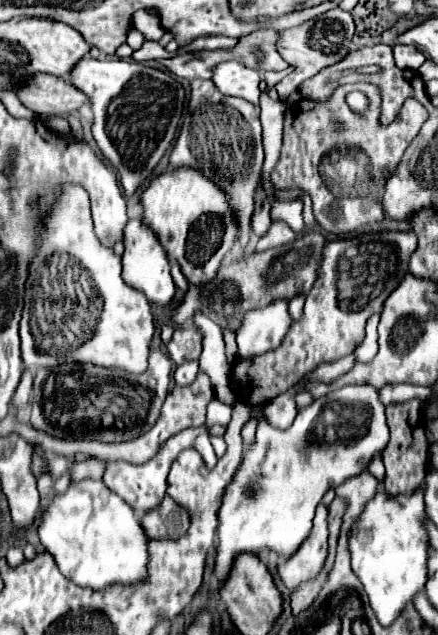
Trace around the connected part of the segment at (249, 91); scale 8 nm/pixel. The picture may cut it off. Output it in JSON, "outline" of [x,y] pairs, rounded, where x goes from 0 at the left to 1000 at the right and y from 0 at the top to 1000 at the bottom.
{"outline":[[[534,94],[502,98],[489,107],[484,129],[516,151],[543,151],[543,154],[557,154],[575,164],[589,164],[589,157],[594,157],[589,132],[598,123],[594,113],[553,104],[553,98],[539,98],[539,101],[530,101],[530,98]]]}

